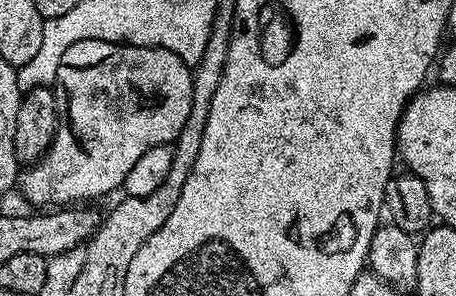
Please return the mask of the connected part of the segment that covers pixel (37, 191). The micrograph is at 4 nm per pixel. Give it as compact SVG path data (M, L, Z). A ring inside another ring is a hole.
M79 40L79 44L71 44L67 52L61 54L57 65L56 89L59 91L57 103L57 131L53 137L53 143L49 145L49 151L40 160L26 165L19 174L19 189L21 195L28 200L34 208L45 208L50 202L50 207L61 208L66 204L85 204L89 198L101 198L112 190L120 191L125 184L127 172L143 156L143 152L151 152L156 146L168 146L177 141L179 132L183 132L183 124L187 124L187 116L191 114L191 88L193 87L193 71L175 52L167 52L167 48L155 48L154 46L127 46L119 42L104 42L103 40Z

